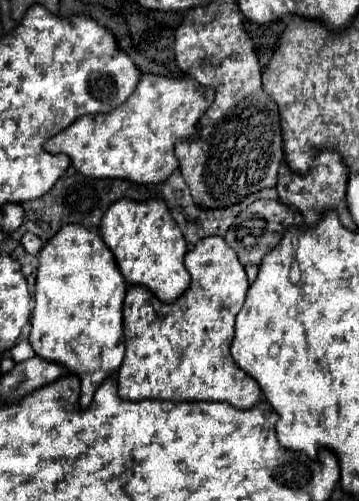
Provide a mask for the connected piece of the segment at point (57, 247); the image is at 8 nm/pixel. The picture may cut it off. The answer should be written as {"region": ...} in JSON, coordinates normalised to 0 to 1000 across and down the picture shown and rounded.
{"region":[[[184,447],[111,503],[78,679],[111,715],[173,727],[223,754],[217,802],[228,818],[251,810],[267,774],[329,743],[340,727],[345,591],[351,563],[323,539],[312,503],[267,463],[251,463],[223,447]]]}

